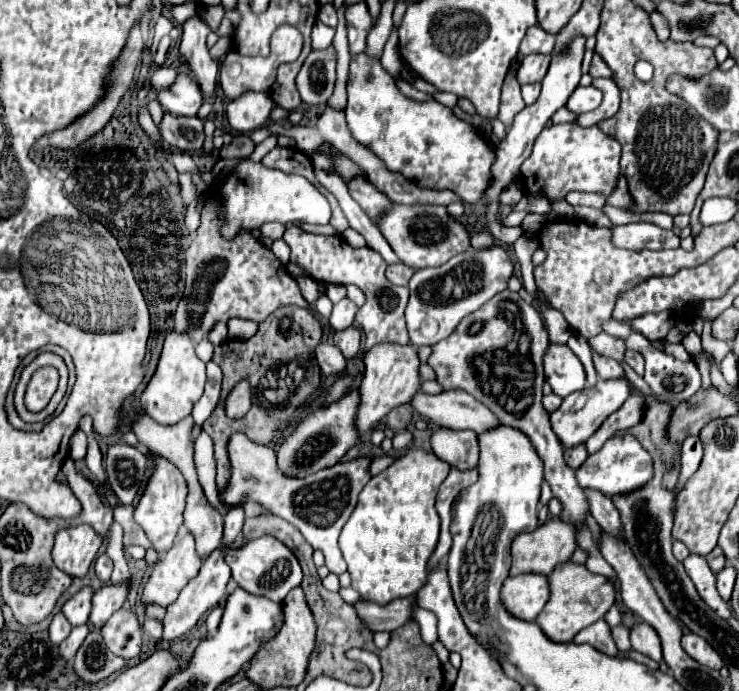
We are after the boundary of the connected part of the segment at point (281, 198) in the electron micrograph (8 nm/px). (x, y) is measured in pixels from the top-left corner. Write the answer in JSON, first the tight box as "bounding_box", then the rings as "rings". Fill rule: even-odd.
{"bounding_box":[218,160,332,238],"rings":[[[242,160],[232,174],[224,176],[224,182],[218,190],[220,202],[226,208],[226,224],[222,228],[222,236],[234,238],[238,230],[254,230],[260,228],[264,222],[280,222],[280,224],[294,224],[294,222],[308,222],[308,224],[328,224],[332,210],[326,200],[318,192],[314,184],[298,174],[284,174],[278,170],[270,170],[260,162]]]}

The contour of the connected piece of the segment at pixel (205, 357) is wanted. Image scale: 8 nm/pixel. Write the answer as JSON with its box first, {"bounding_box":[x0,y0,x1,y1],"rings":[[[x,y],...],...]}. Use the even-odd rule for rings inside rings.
{"bounding_box":[196,338,214,362],"rings":[[[204,338],[204,340],[202,340],[202,344],[198,344],[198,346],[196,346],[196,354],[198,354],[198,358],[200,358],[202,362],[210,362],[212,352],[214,352],[214,346],[210,344],[210,340],[208,340],[208,338]]]}

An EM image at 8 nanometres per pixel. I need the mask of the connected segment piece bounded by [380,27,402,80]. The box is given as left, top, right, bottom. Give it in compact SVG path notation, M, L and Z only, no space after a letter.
M393 27L392 34L386 42L386 48L384 48L384 54L380 58L380 64L384 66L384 70L394 78L394 80L400 80L400 70L402 70L402 60L398 60L398 29Z

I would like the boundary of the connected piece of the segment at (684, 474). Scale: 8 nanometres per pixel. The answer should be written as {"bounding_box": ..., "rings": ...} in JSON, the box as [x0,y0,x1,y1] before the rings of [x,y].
{"bounding_box":[676,436,702,494],"rings":[[[688,436],[686,442],[682,444],[682,472],[680,472],[680,482],[676,488],[676,494],[682,488],[682,482],[686,482],[690,478],[690,474],[694,474],[700,466],[702,460],[702,442],[698,436]]]}

